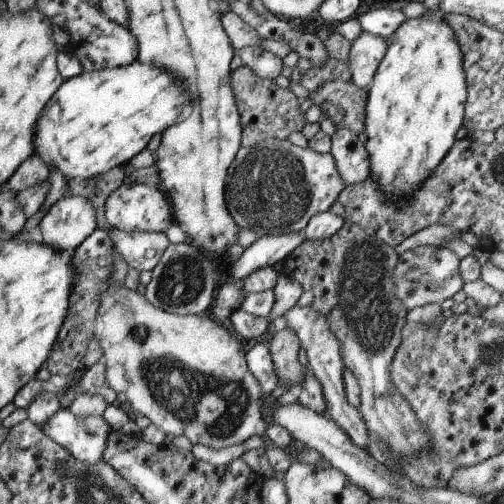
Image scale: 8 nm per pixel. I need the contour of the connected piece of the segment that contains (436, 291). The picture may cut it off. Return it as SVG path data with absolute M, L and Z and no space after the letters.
M422 245L402 252L398 255L395 270L393 270L395 298L407 310L429 303L441 305L443 300L452 298L453 294L463 286L457 269L459 260L459 257L446 247Z

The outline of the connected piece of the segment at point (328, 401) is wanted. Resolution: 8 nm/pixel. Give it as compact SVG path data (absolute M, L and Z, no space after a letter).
M310 305L301 307L293 306L284 316L285 326L293 330L295 336L299 338L300 346L305 348L307 362L306 371L319 382L325 399L325 414L349 437L351 444L367 450L367 430L363 424L363 418L358 409L347 404L341 380L341 372L344 368L341 354L339 354L339 342L337 338L329 332L327 322L322 314L317 314L311 310Z

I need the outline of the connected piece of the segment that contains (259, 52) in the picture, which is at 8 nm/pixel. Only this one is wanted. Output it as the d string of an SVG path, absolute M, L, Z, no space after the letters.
M246 46L236 50L235 53L242 64L249 67L259 79L273 81L273 78L281 72L281 59L261 47Z

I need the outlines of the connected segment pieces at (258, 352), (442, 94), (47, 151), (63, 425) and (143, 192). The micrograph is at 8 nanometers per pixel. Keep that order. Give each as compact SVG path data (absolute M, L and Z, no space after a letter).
M256 340L247 345L244 357L247 370L257 380L262 394L270 393L276 387L278 380L273 370L267 346L261 344L260 340Z
M429 11L421 18L407 19L386 40L387 50L373 73L366 91L363 116L364 143L369 159L369 176L375 178L377 188L387 200L407 202L409 194L431 176L435 166L443 160L462 125L466 98L465 77L461 66L461 53L455 37L442 15Z
M133 61L127 66L81 72L61 82L41 109L32 130L33 154L39 156L47 168L53 166L65 180L85 180L116 166L125 167L130 158L147 146L153 134L177 122L187 104L189 94L171 74L157 66Z
M61 408L41 424L40 429L47 438L65 448L74 460L85 464L101 461L107 434L111 430L102 416L79 418Z
M122 184L113 190L105 199L103 214L107 224L112 229L123 232L156 232L163 233L173 222L172 210L166 195L160 187L147 186L147 184Z

